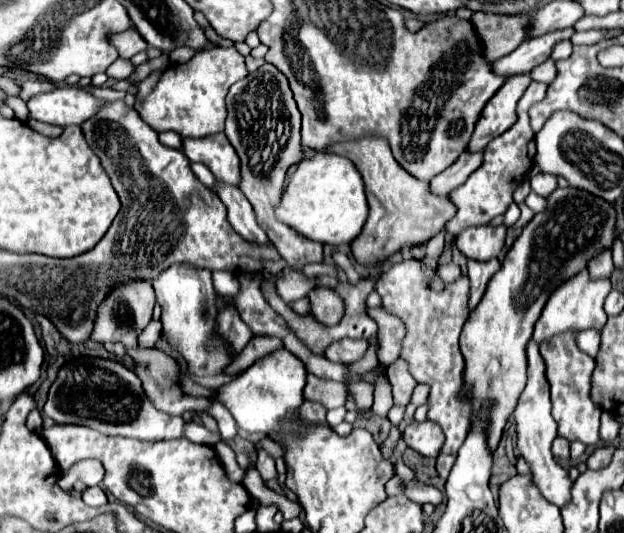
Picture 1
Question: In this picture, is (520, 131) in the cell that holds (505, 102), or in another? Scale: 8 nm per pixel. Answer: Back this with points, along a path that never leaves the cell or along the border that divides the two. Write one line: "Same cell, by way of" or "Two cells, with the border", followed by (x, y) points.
Two cells, with the border (482, 152), (491, 143), (491, 140), (502, 136), (503, 132), (506, 132), (515, 124), (517, 102), (524, 94), (524, 89), (527, 89), (532, 81)

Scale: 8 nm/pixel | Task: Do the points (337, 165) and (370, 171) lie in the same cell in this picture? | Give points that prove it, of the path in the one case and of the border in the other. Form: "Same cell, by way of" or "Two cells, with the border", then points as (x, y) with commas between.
Two cells, with the border (326, 150), (327, 152), (349, 158), (359, 171), (365, 185), (368, 204), (367, 221), (359, 236), (348, 247)

